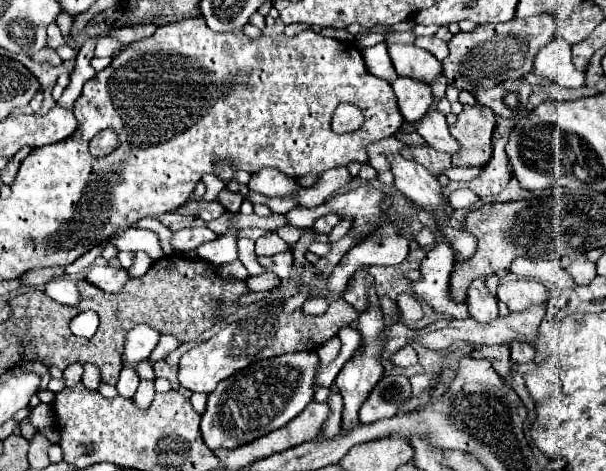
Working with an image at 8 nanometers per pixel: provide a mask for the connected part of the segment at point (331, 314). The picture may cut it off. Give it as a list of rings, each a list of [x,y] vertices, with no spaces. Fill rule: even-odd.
[[[343,297],[333,299],[323,315],[307,315],[303,309],[287,313],[283,311],[283,299],[267,303],[245,321],[229,323],[215,337],[189,349],[179,361],[179,383],[191,389],[193,393],[211,393],[221,379],[227,379],[235,371],[259,359],[269,359],[295,351],[315,351],[327,339],[335,337],[341,327],[355,321],[355,317],[355,307],[351,307],[351,303],[347,303]]]

